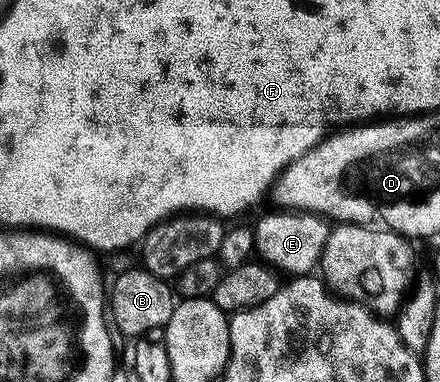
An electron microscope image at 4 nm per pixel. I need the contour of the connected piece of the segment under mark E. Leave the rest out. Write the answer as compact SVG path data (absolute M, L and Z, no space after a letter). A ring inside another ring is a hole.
M275 211L254 224L255 255L277 273L289 272L287 275L292 278L309 275L319 265L320 256L324 253L330 231L329 221L311 212Z

